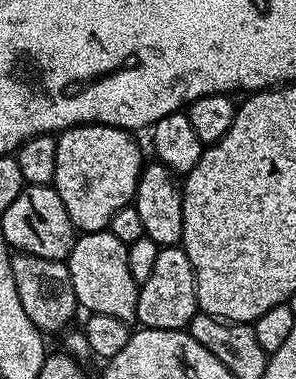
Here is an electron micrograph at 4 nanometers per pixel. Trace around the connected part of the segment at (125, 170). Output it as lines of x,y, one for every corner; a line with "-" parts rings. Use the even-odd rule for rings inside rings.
80,124
57,137
53,187
60,194
79,233
109,229
116,210
132,203
144,167
142,152
124,128
107,124

